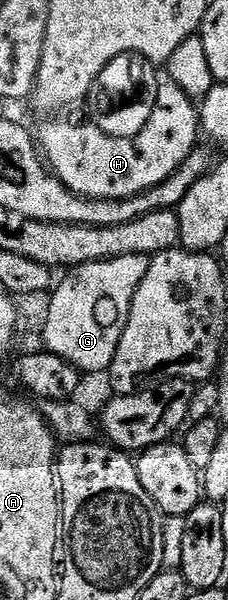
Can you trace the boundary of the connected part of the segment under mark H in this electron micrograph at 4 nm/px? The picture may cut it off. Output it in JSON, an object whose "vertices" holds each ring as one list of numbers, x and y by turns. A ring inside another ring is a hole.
{"vertices":[[162,72,156,108,133,136,115,136,97,124,46,122,36,130,36,138,49,169,72,192,89,198,131,198,166,180,199,145,198,106,170,74]]}

